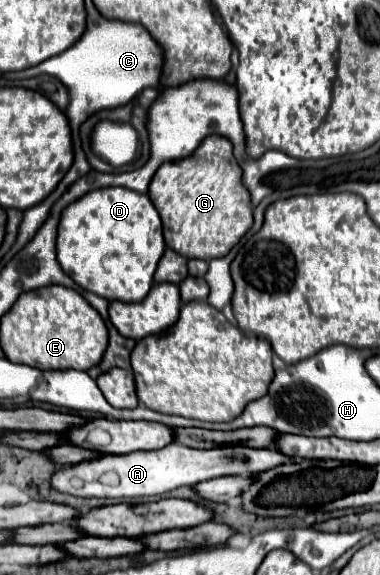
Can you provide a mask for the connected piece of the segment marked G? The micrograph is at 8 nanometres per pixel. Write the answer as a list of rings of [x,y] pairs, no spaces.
[[[209,135],[199,149],[179,161],[163,163],[151,185],[149,197],[163,221],[163,235],[169,249],[189,259],[225,257],[253,225],[251,197],[241,181],[241,167],[233,157],[227,137]]]

